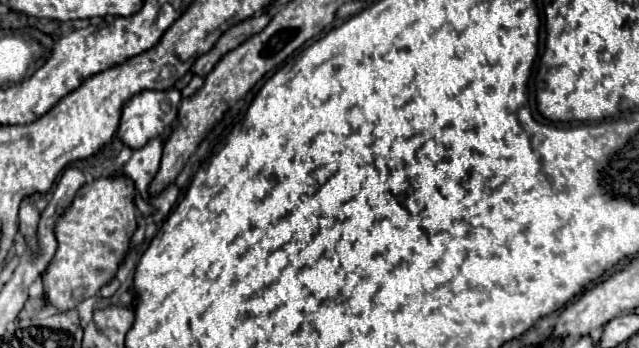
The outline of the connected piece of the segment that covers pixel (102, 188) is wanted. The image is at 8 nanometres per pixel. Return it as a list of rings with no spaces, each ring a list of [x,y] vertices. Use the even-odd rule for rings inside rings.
[[[114,176],[114,180],[96,178],[92,184],[84,184],[78,190],[70,210],[66,210],[56,222],[58,250],[44,272],[44,288],[52,306],[72,310],[76,304],[96,296],[104,284],[114,280],[130,252],[130,238],[138,228],[134,198],[134,184],[122,180],[122,176]]]

